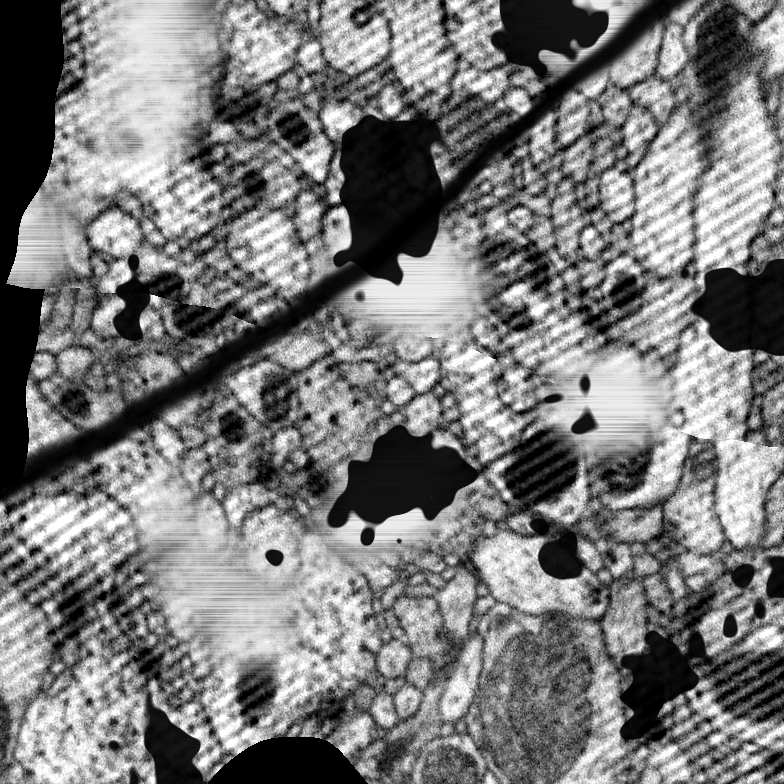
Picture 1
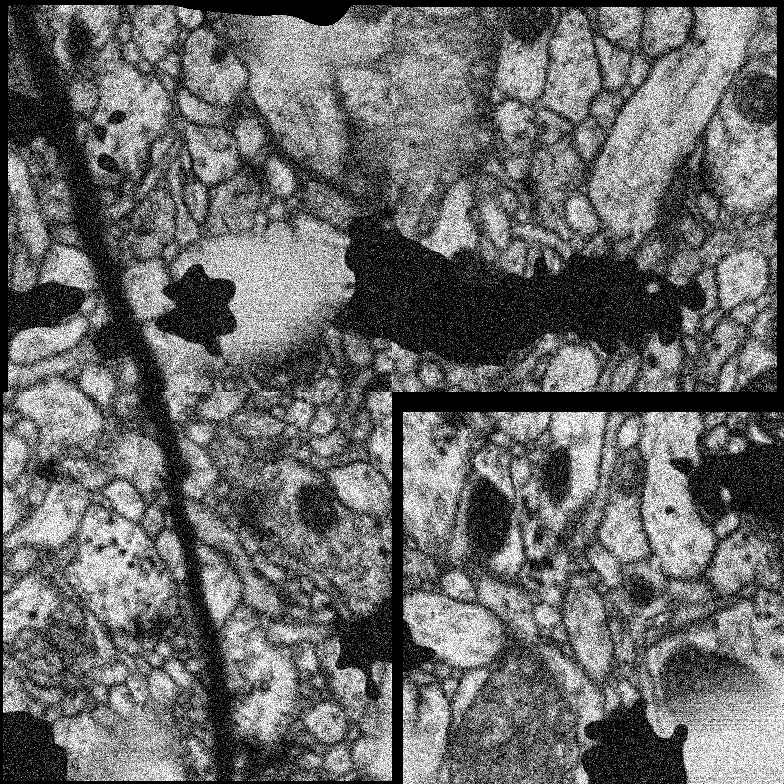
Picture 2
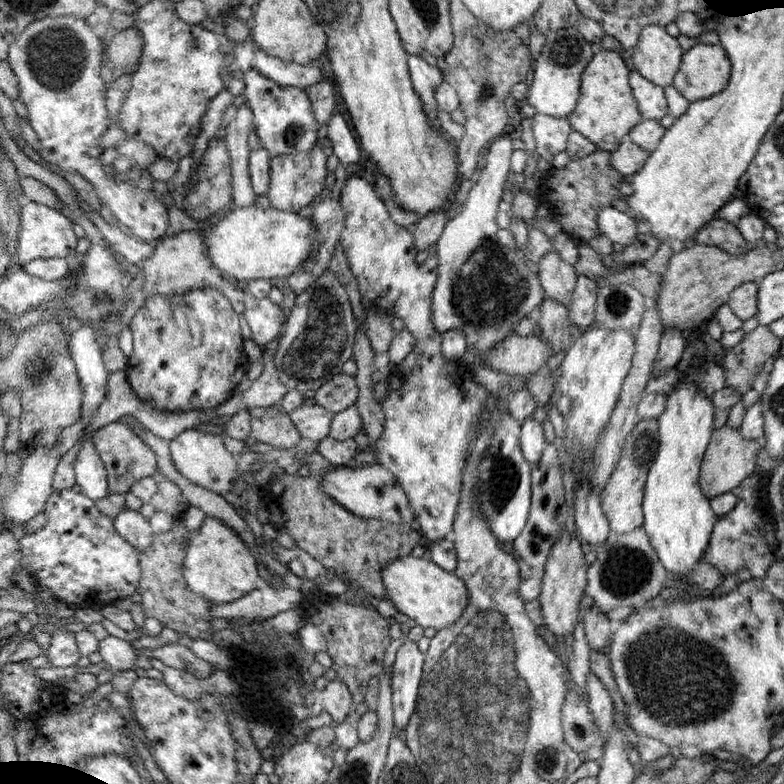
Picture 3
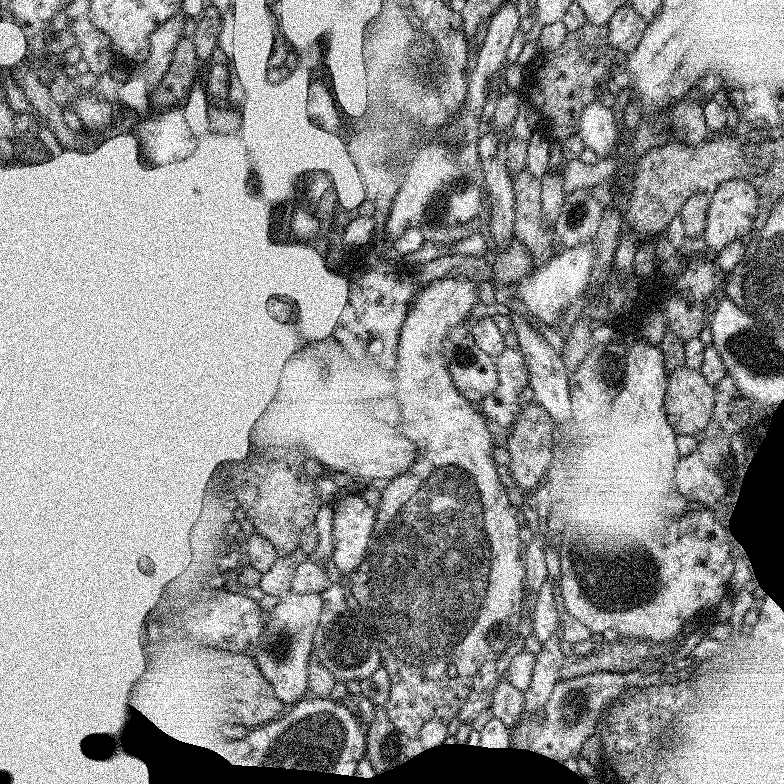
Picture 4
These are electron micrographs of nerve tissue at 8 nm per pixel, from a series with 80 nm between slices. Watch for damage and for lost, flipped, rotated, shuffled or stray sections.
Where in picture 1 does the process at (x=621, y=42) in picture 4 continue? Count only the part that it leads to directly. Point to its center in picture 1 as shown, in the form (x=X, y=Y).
(x=641, y=127)

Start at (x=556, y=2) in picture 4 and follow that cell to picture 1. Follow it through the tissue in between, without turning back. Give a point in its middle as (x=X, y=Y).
(x=574, y=119)

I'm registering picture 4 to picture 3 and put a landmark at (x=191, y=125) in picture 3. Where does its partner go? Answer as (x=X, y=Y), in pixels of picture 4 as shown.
(x=157, y=22)

